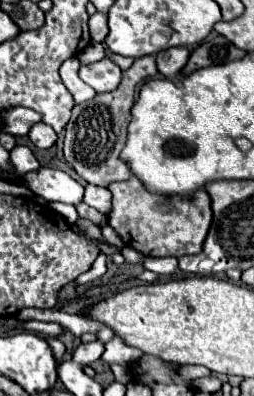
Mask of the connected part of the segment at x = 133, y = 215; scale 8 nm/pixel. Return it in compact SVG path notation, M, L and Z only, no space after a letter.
M131 177L125 183L111 183L109 191L113 193L113 209L107 219L125 245L147 257L181 257L201 253L213 219L211 197L205 189L197 191L193 199L165 199L145 191L143 183L139 183L137 177Z

